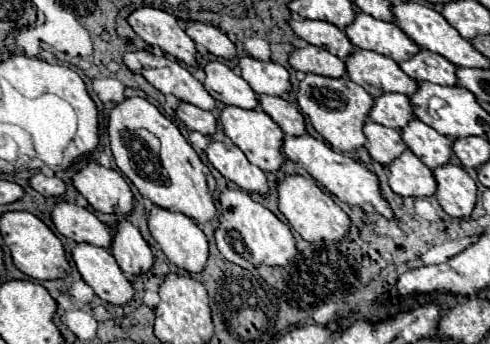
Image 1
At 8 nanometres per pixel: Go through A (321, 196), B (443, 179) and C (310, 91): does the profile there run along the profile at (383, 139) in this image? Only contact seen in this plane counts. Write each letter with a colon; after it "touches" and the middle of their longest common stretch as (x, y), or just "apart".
A: apart
B: apart
C: touches (364, 133)

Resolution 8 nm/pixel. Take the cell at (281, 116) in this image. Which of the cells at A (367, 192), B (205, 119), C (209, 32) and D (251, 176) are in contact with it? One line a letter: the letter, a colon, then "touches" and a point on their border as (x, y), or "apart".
A: touches (294, 135)
B: apart
C: apart
D: apart

